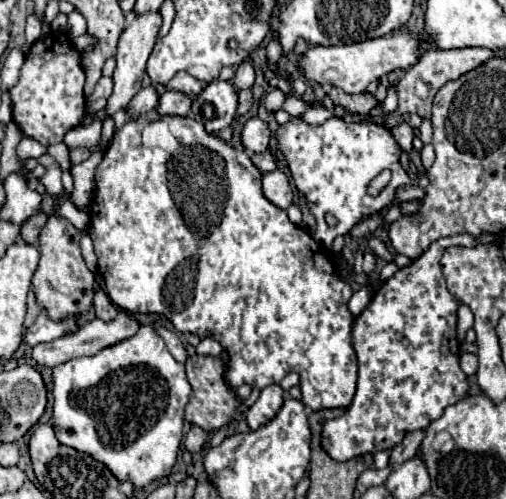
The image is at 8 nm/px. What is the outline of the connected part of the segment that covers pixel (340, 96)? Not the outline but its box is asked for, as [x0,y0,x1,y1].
[329,87,379,117]

